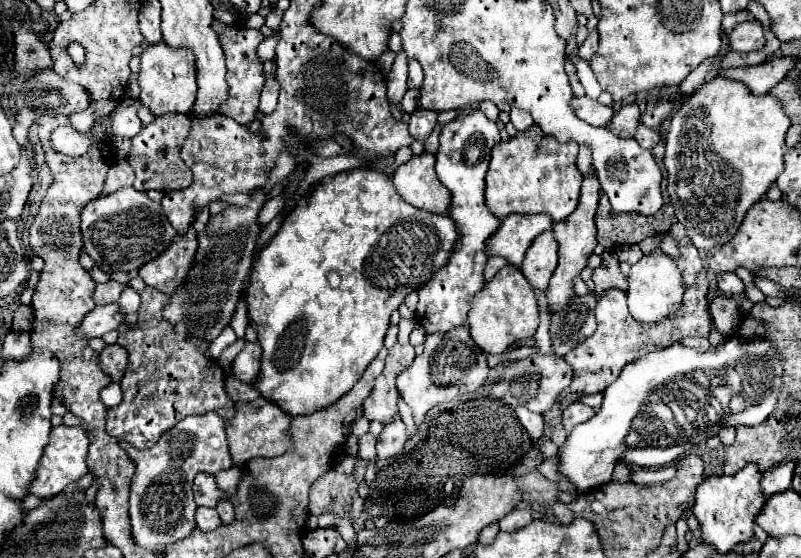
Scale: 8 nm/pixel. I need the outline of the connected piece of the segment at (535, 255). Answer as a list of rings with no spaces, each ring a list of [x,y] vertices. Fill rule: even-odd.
[[[548,231],[534,239],[520,269],[532,287],[546,291],[548,281],[556,269],[556,263],[558,263],[558,245],[554,233]]]

